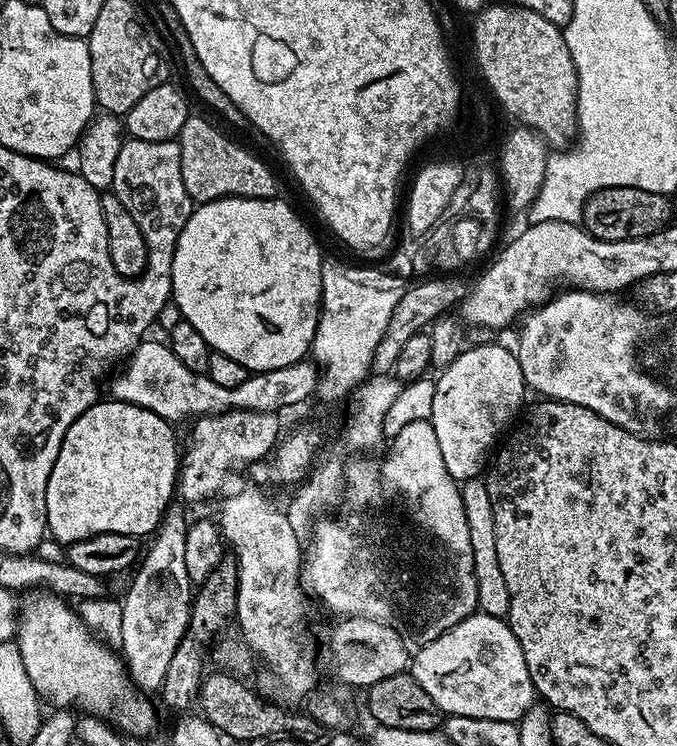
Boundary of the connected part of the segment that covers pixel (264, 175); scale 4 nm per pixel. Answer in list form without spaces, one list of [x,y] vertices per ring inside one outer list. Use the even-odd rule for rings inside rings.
[[[196,114],[189,115],[178,141],[181,146],[182,183],[186,186],[186,194],[190,194],[197,205],[227,196],[267,200],[277,195],[276,180],[271,170],[250,149],[223,136],[210,121]]]

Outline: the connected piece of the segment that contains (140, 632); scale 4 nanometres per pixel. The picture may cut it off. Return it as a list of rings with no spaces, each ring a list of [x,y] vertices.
[[[178,504],[169,505],[160,521],[152,543],[141,557],[139,566],[135,569],[135,576],[129,586],[126,596],[121,599],[122,608],[122,644],[120,652],[128,669],[133,685],[141,691],[159,691],[164,684],[167,667],[174,656],[174,652],[181,644],[185,631],[188,629],[189,614],[191,612],[192,585],[186,574],[186,530],[189,521],[185,518],[185,509]]]

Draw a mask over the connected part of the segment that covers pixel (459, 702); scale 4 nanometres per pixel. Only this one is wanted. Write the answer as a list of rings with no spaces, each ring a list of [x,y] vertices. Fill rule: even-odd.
[[[477,610],[451,628],[443,629],[440,635],[423,646],[425,648],[420,648],[417,652],[415,649],[411,657],[410,675],[416,679],[418,686],[422,686],[422,690],[426,690],[426,694],[430,694],[430,698],[434,698],[441,713],[448,716],[519,722],[537,699],[530,670],[526,670],[526,654],[522,654],[522,646],[507,619]]]

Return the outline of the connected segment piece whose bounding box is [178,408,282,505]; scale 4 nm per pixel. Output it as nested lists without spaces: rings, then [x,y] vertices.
[[[241,408],[219,412],[217,416],[199,417],[192,432],[192,445],[182,456],[182,467],[178,473],[179,499],[181,496],[185,501],[180,500],[185,505],[196,504],[214,495],[239,464],[252,464],[264,455],[267,457],[281,439],[280,418],[275,412],[247,412]]]

